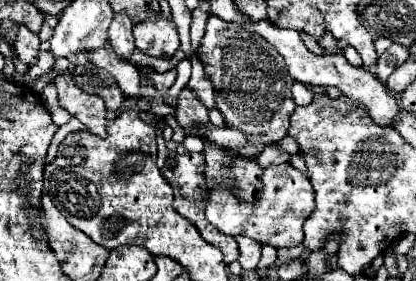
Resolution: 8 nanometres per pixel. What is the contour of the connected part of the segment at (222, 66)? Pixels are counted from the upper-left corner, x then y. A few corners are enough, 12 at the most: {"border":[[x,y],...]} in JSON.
{"border":[[209,16],[199,60],[233,156],[281,140],[295,110],[283,56]]}

